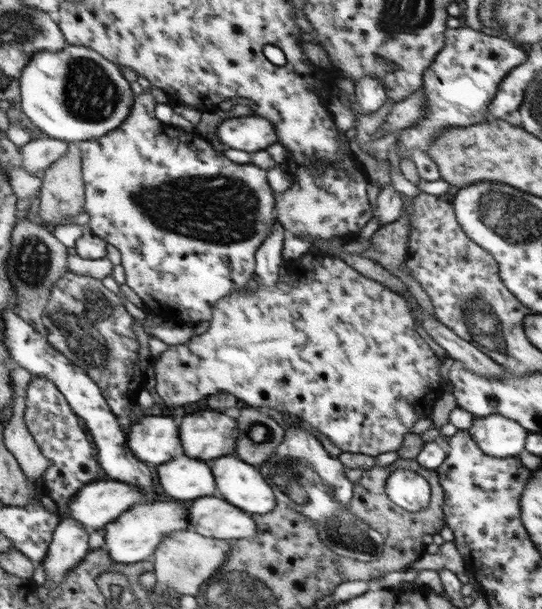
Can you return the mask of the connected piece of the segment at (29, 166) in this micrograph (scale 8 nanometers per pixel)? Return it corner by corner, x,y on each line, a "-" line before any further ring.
46,137
31,141
24,146
22,163
30,174
47,171
55,162
58,162
71,147
71,142

